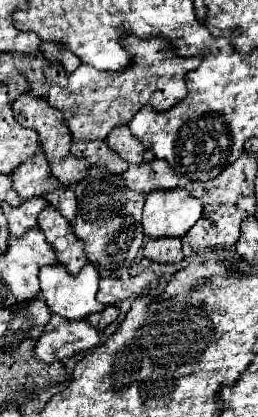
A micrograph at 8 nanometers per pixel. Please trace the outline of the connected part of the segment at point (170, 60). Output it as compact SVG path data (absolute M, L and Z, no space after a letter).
M128 35L122 37L120 41L124 45L124 49L128 49L130 57L132 57L132 65L128 69L122 69L120 73L108 73L108 71L96 71L90 65L80 63L80 67L72 73L68 73L68 87L60 87L60 85L52 85L52 89L48 91L48 103L56 109L60 109L64 113L66 125L72 133L72 137L76 141L80 139L104 139L116 125L122 123L130 123L132 117L136 115L136 111L144 105L152 105L156 111L166 111L172 105L176 105L178 101L182 101L186 97L186 83L184 77L188 71L196 69L202 61L202 57L180 57L176 55L174 47L162 39L162 37L136 37L136 35Z

